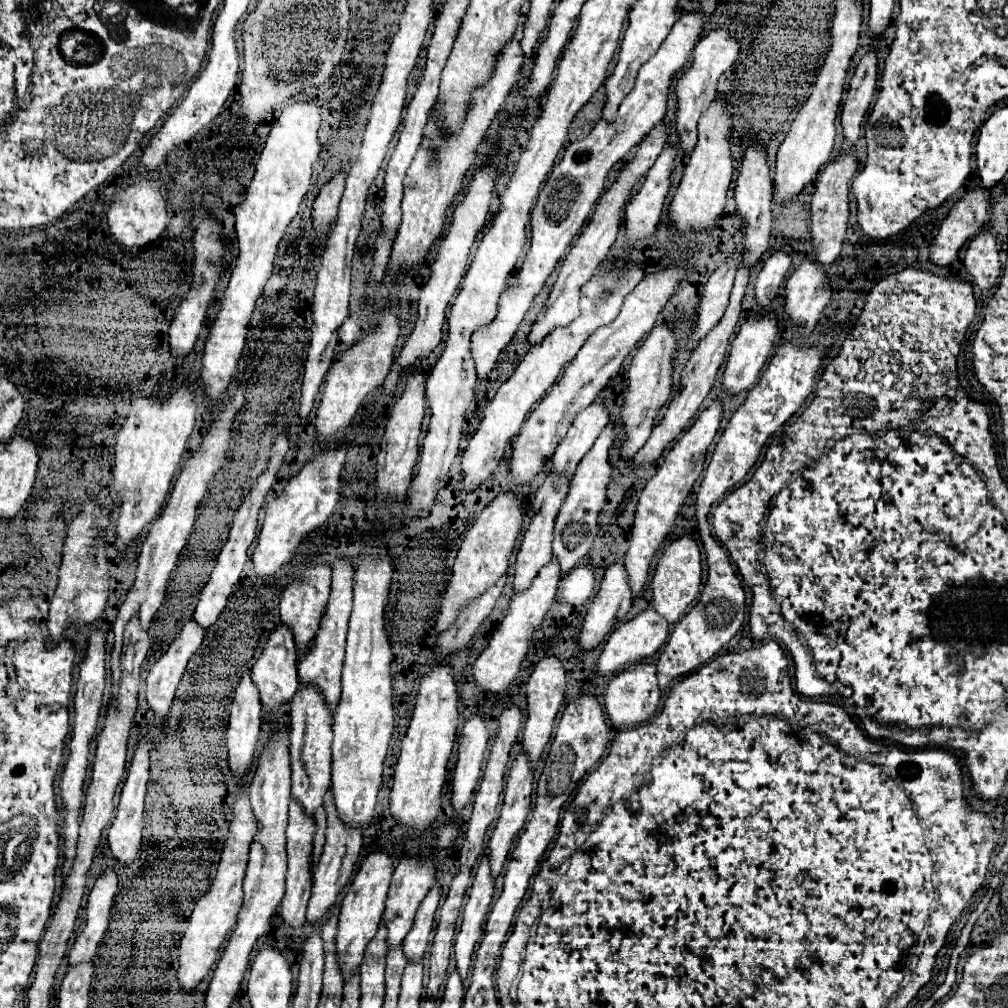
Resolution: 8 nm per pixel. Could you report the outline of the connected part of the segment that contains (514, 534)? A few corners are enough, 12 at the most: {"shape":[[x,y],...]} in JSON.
{"shape":[[498,494],[460,544],[440,634],[508,570],[520,502]]}

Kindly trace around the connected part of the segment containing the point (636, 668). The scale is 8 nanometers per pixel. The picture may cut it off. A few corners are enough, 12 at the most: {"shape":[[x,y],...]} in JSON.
{"shape":[[634,664],[608,682],[614,728],[648,722],[660,704],[656,666]]}

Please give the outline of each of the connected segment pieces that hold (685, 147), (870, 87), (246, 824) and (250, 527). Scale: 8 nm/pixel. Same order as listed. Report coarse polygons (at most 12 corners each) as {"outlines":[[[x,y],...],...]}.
{"outlines":[[[712,30],[674,86],[682,154],[696,144],[698,120],[716,96],[740,44]],[[870,52],[850,80],[840,114],[844,140],[854,146],[874,98],[878,62]],[[234,802],[212,888],[178,948],[176,982],[192,994],[218,958],[242,904],[256,822]],[[276,438],[268,470],[234,516],[200,592],[194,620],[210,630],[226,608],[256,538],[258,510],[288,448]]]}

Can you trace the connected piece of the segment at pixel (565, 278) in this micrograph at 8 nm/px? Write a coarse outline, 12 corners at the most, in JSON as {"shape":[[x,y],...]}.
{"shape":[[658,124],[638,144],[580,238],[528,334],[536,346],[578,316],[580,288],[614,244],[622,208],[664,148]]}

